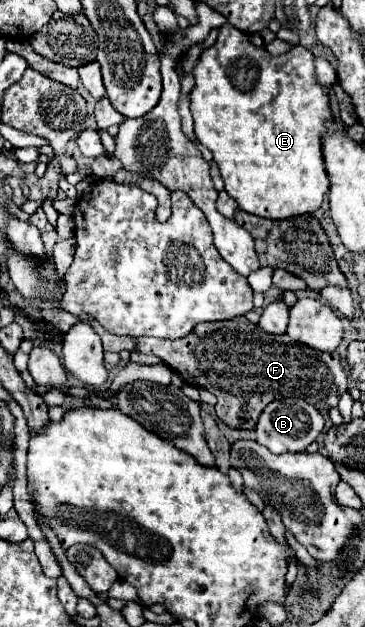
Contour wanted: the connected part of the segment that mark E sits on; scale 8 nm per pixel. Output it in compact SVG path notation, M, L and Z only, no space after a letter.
M221 28L217 44L203 50L203 56L195 66L195 88L191 92L195 136L213 152L213 160L221 170L227 194L241 210L261 218L285 220L315 214L317 208L321 208L329 190L321 152L321 132L325 130L325 122L331 118L329 110L329 98L315 80L313 54L303 46L295 46L275 60L265 48L257 48L245 40L241 32Z

